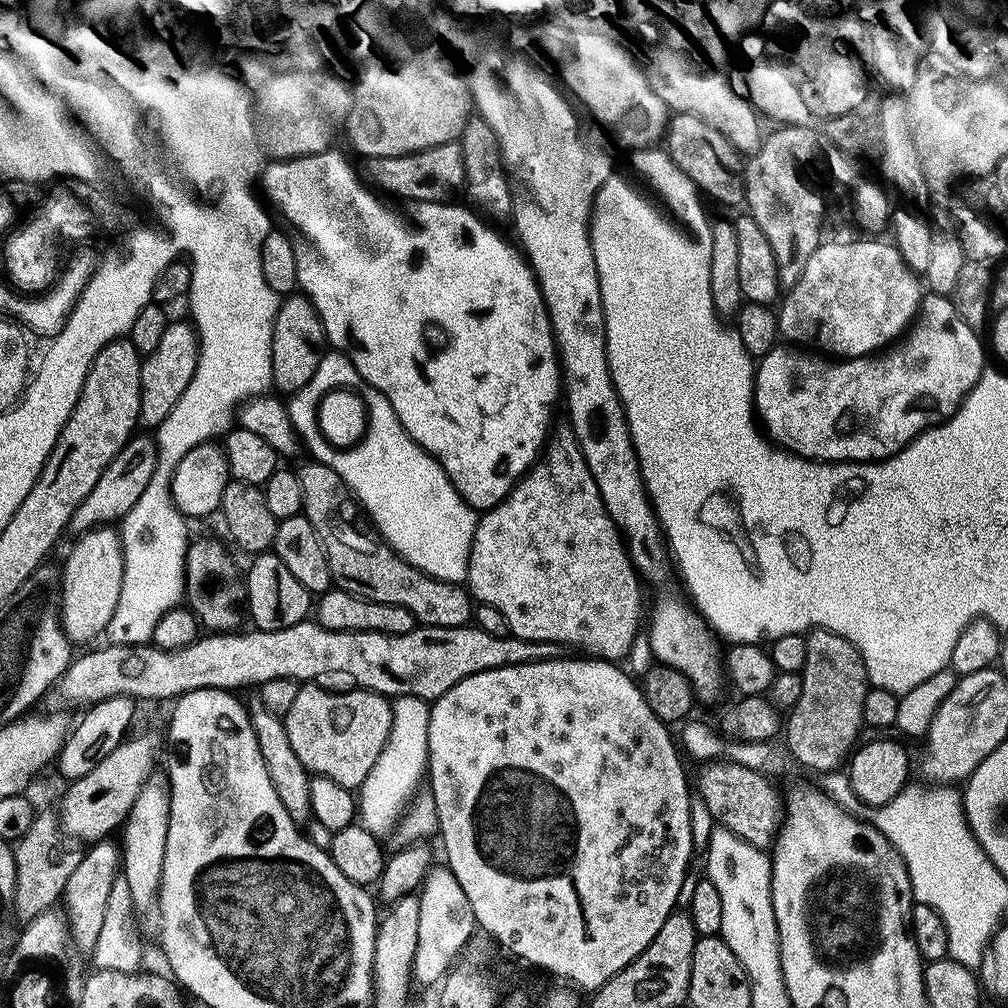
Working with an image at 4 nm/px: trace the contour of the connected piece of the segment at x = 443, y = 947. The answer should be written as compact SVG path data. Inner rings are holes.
M438 864L431 869L430 878L423 881L419 897L418 950L412 963L412 974L416 984L432 984L435 980L436 984L444 980L454 961L465 951L464 943L471 938L472 931L477 931L478 925L470 898L466 898L462 886L458 886L458 878L454 878L445 865Z

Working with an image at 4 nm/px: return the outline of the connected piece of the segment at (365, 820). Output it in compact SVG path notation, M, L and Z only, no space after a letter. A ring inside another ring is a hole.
M398 696L391 701L392 725L390 734L386 738L386 746L382 746L382 754L378 754L378 762L366 774L363 784L358 789L358 820L366 830L370 830L375 836L384 838L393 831L397 821L404 816L406 809L412 804L417 795L420 780L425 779L428 771L428 727L430 726L430 714L432 709L429 701L417 696Z

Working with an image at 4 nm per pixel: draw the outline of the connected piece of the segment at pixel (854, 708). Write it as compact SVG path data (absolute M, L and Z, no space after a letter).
M813 628L804 636L804 641L806 662L800 673L802 695L787 713L782 740L788 743L787 755L802 767L815 774L835 772L849 759L857 743L856 735L865 727L864 703L870 687L868 671L859 650L830 630Z

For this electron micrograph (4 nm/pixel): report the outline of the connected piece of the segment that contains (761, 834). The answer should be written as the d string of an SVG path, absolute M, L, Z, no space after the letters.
M728 760L701 763L698 769L700 773L694 776L694 788L698 796L700 791L704 808L716 819L715 823L750 842L750 846L771 849L782 823L782 796L776 793L772 780L763 772L755 772Z

